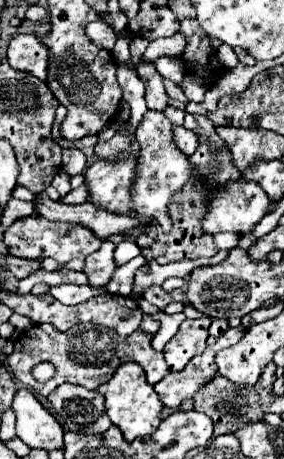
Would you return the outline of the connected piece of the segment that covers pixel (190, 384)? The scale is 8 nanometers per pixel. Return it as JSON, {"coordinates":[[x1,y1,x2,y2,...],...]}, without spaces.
{"coordinates":[[228,329,214,345,208,345,202,355,196,355,194,359,190,359,190,363,182,371,168,373,162,381,158,381,154,385,154,391,158,393,160,401,168,409,178,409,182,399,192,397,202,385,206,385,218,373,218,367,214,363,214,353,218,349,238,343,242,335,244,335,244,329]]}

